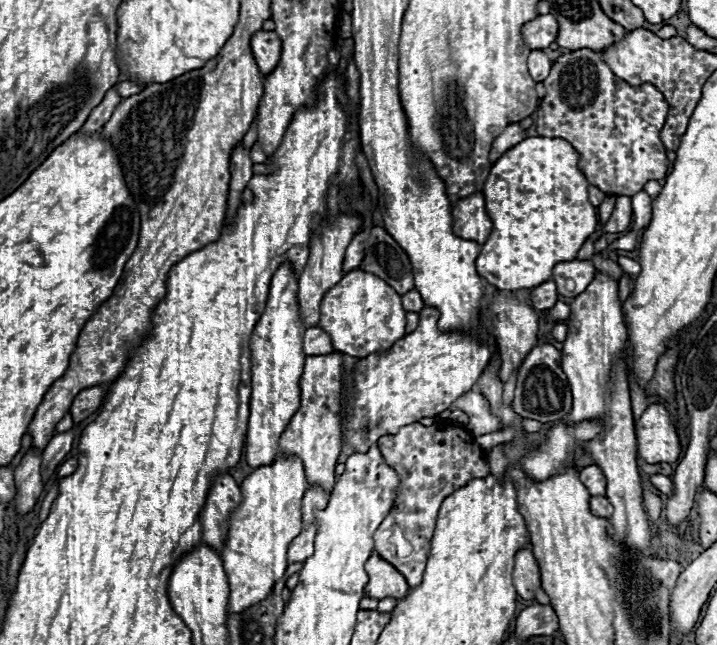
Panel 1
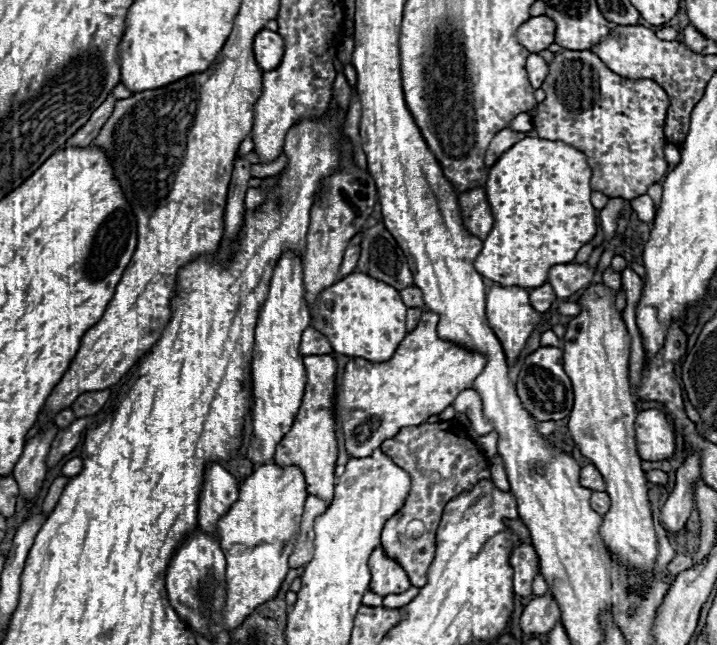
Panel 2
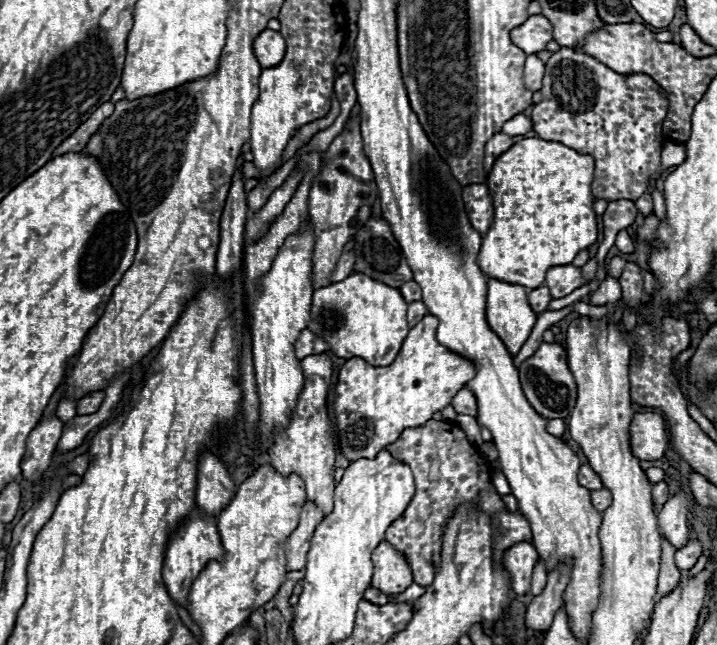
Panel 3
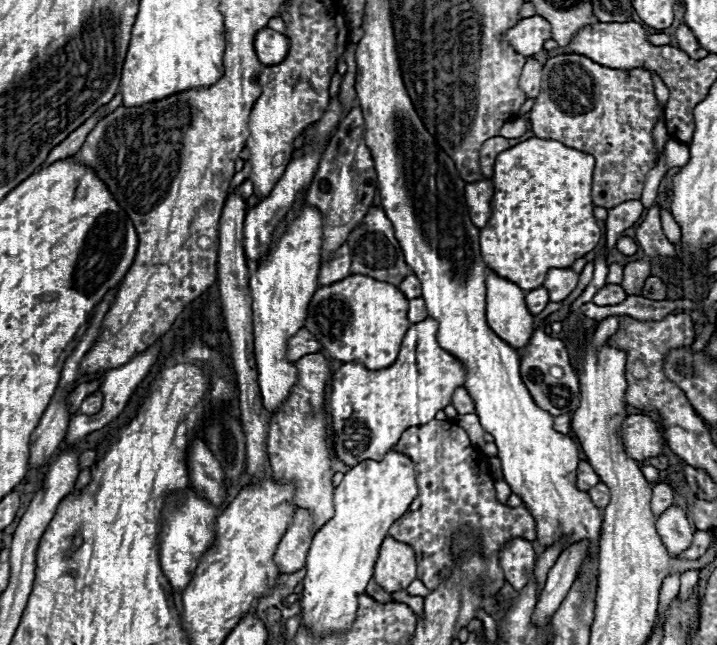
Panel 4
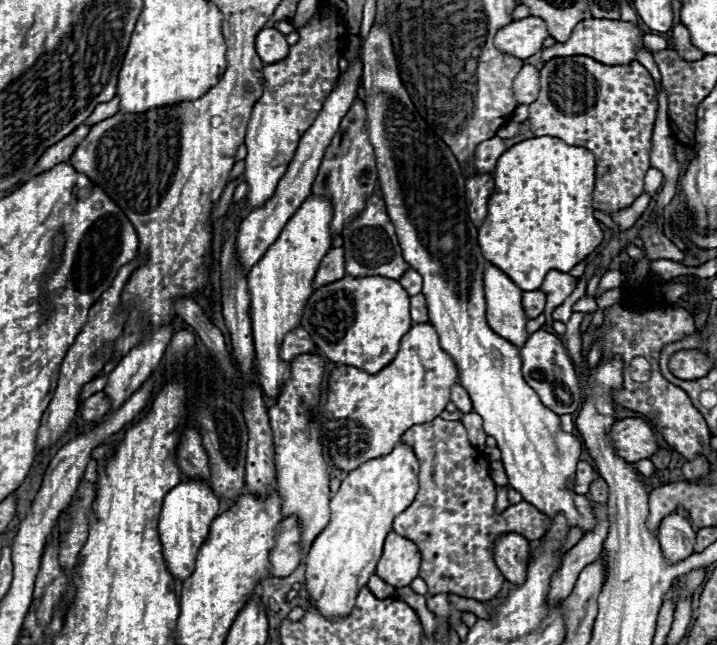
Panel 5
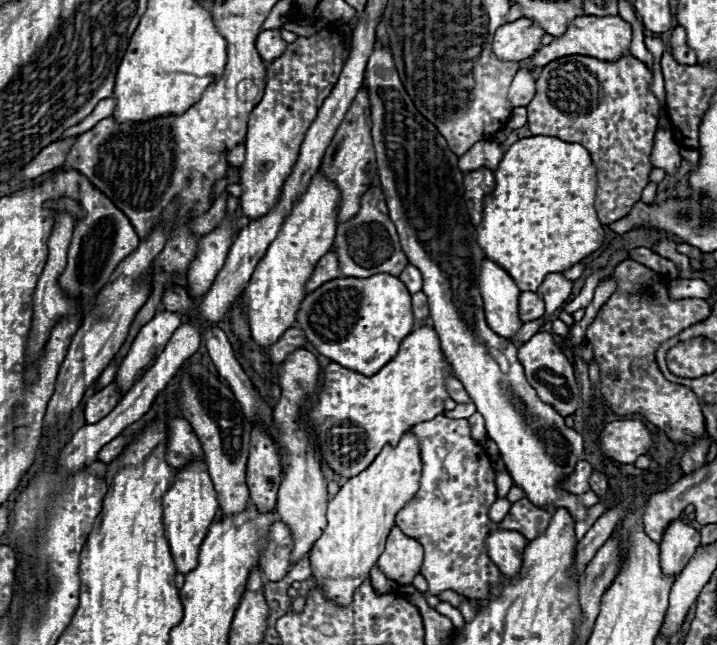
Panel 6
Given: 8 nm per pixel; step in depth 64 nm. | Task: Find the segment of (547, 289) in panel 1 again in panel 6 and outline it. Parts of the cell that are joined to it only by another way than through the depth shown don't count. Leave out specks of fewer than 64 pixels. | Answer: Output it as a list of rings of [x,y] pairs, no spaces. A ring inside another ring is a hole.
[[[522,292],[520,296],[520,320],[530,322],[544,316],[544,300],[536,292]]]

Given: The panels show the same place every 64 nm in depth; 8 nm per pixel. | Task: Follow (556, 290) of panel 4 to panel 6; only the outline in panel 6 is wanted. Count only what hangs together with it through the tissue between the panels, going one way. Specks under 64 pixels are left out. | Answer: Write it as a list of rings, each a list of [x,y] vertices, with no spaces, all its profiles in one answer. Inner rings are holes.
[[[560,272],[548,274],[538,288],[538,294],[544,298],[546,308],[560,308],[566,304],[568,296],[572,292],[572,280],[564,278]]]

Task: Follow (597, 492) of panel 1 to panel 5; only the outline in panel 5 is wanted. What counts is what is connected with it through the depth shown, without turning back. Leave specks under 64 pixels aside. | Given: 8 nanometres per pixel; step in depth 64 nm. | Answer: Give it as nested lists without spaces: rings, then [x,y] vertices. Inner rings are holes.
[[[580,462],[578,472],[576,472],[576,482],[574,482],[574,492],[588,494],[588,488],[596,478],[598,478],[598,474],[594,472],[594,468],[588,462]]]

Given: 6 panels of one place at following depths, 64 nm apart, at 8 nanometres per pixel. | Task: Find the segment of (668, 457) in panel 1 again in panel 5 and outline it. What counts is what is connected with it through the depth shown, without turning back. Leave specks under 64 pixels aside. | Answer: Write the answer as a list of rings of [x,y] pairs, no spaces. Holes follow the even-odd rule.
[[[624,418],[610,428],[610,440],[616,452],[628,460],[638,462],[650,458],[658,450],[652,426],[642,418]]]

